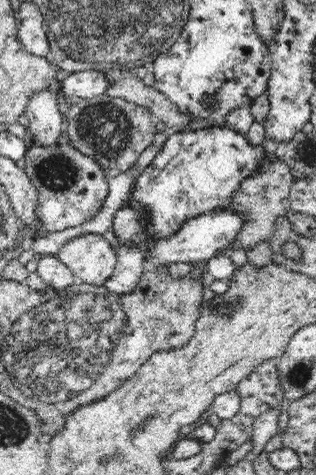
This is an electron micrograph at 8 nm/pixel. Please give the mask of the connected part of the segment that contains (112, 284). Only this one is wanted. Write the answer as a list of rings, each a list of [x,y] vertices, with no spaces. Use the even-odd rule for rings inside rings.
[[[143,246],[118,248],[118,262],[113,270],[113,275],[103,285],[116,294],[131,293],[137,287],[140,277],[147,267],[148,253],[149,250]]]

